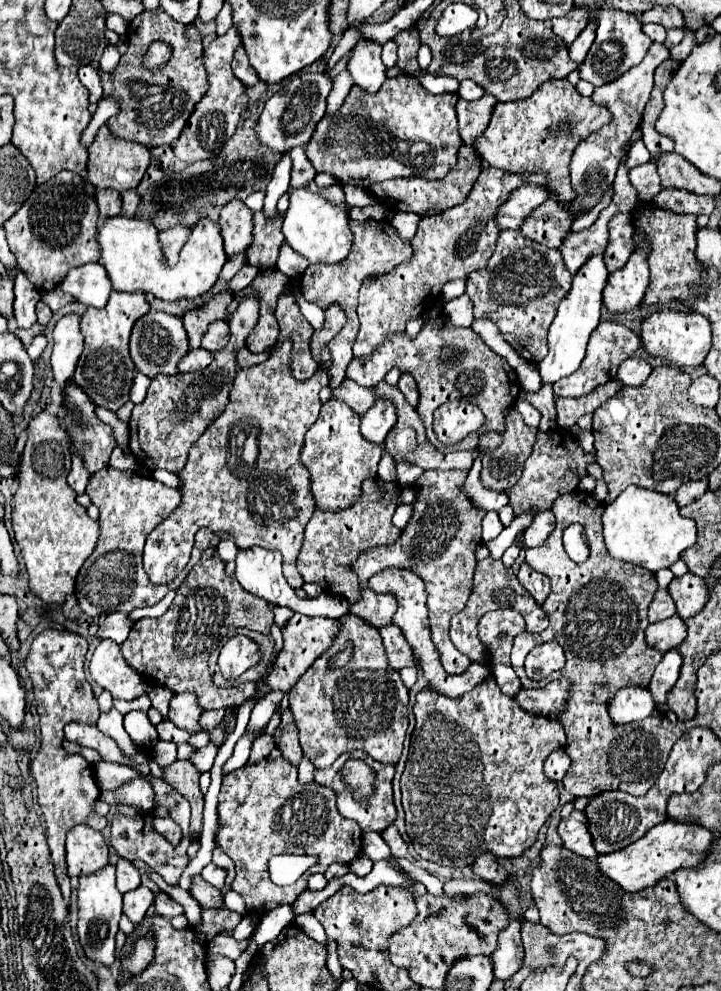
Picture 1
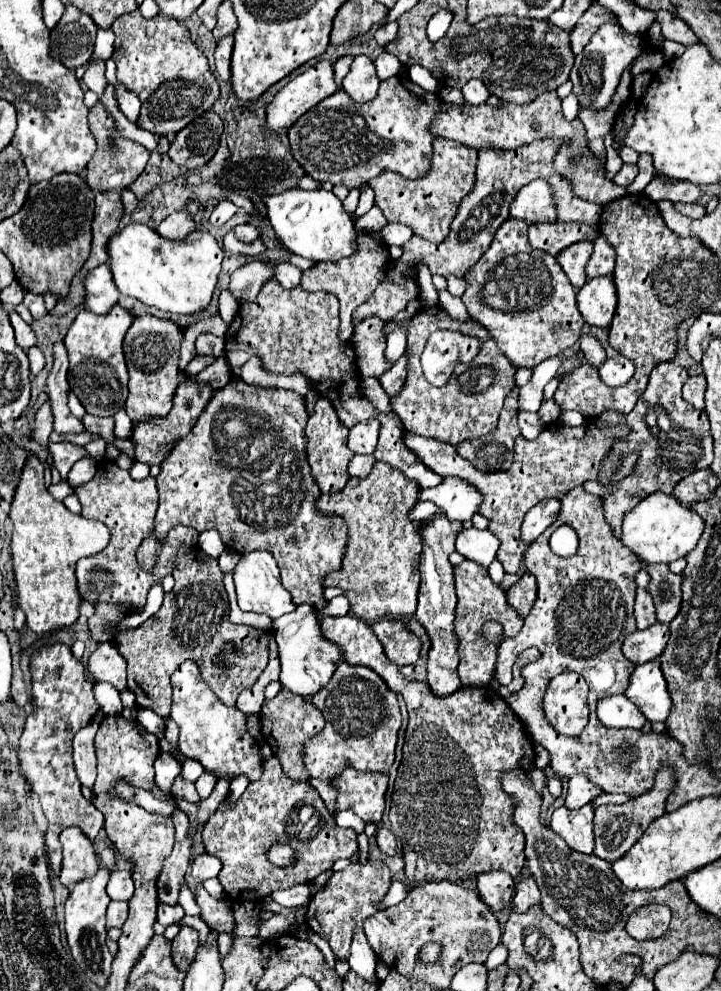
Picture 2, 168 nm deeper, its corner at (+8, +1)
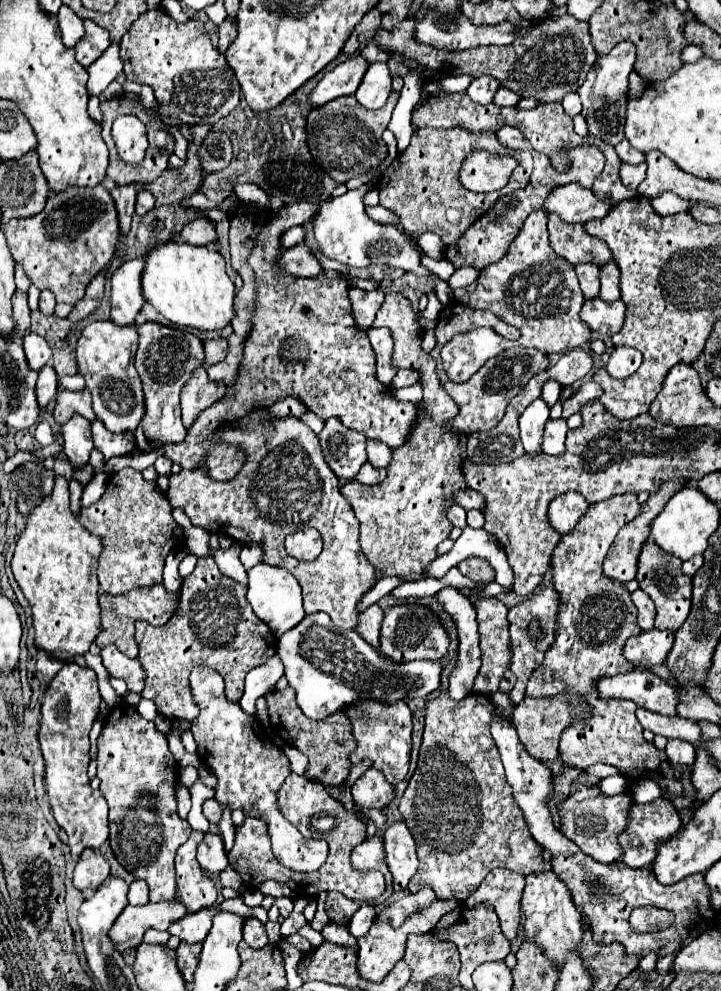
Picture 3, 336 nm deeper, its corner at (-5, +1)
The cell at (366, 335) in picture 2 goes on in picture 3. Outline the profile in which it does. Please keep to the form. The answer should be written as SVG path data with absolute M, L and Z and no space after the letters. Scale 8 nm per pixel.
M386 293L374 327L388 327L392 331L392 359L398 370L414 369L420 373L424 403L422 409L418 409L418 419L412 427L412 435L408 435L408 443L394 451L386 479L378 485L350 481L340 487L340 493L352 505L360 521L360 545L366 559L374 565L376 575L400 575L418 581L424 567L434 561L438 543L442 543L452 529L446 517L448 509L456 505L452 495L466 487L460 451L462 435L452 435L452 431L448 431L448 423L456 417L458 407L436 375L436 361L420 347L424 331L418 327L418 313L402 293Z

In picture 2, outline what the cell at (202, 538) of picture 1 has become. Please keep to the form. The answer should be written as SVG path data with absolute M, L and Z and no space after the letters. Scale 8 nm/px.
M101 459L97 461L95 477L89 483L79 485L75 489L75 495L83 505L83 517L97 519L105 523L111 531L111 541L103 551L91 555L89 559L81 559L77 563L75 573L77 573L77 589L81 599L87 599L91 603L115 603L127 607L129 611L139 611L145 605L145 597L149 589L155 583L161 583L165 575L173 573L177 553L197 549L199 533L191 527L179 525L167 535L167 543L159 555L155 571L147 573L137 565L135 551L141 545L141 541L147 537L147 527L157 511L157 487L153 477L135 481L129 477L125 469L119 469L113 461Z

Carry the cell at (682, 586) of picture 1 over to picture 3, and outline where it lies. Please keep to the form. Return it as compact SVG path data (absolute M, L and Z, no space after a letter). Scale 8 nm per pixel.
M646 541L644 547L640 549L640 559L638 559L638 573L636 581L642 591L648 593L648 597L654 601L656 607L656 629L668 629L668 631L678 631L682 623L686 621L690 613L690 599L692 599L692 579L682 573L682 561L664 553L654 541Z

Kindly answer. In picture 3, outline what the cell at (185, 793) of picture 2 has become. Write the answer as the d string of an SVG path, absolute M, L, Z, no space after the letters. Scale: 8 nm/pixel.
M208 799L208 801L204 801L202 813L204 813L204 817L206 817L212 825L218 825L220 819L222 819L222 807L220 807L220 803L218 803L216 799Z

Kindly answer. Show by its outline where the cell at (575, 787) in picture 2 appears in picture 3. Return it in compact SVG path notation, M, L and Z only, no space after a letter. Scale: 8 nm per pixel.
M614 775L614 777L606 777L600 783L600 789L604 795L618 795L622 791L626 791L626 777L624 775Z

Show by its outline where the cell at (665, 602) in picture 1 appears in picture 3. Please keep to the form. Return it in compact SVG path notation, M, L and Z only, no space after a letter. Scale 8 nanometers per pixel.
M636 589L632 593L632 603L636 603L636 609L638 609L638 627L642 631L648 631L654 627L654 605L650 601L650 597L642 591L642 589Z

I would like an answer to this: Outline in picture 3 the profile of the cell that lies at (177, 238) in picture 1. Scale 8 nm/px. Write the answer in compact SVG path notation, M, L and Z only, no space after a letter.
M196 219L182 229L180 237L190 245L210 245L216 241L216 229L208 219Z

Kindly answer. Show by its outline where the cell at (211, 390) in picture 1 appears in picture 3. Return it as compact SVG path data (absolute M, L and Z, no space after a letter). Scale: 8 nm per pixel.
M298 243L280 255L280 269L296 277L316 277L322 273L322 265L306 243Z

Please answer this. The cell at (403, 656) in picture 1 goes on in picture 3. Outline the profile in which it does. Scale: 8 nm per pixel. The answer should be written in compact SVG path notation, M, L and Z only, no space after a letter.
M422 603L394 605L384 611L384 621L380 627L380 653L402 663L414 659L442 659L448 651L448 633L434 611L424 607Z

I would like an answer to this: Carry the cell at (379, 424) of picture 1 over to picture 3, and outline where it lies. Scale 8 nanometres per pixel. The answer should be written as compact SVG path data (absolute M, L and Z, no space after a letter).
M368 439L368 463L374 467L374 469L386 469L388 463L392 461L392 449L380 441L374 441L374 439Z

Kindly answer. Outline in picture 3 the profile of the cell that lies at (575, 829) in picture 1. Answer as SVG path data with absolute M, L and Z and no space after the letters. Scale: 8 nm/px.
M580 785L572 795L556 803L560 813L560 831L596 861L600 863L620 861L622 851L618 845L618 835L624 829L628 829L628 811L632 805L634 799L632 793L628 791L608 797L598 789L598 785Z

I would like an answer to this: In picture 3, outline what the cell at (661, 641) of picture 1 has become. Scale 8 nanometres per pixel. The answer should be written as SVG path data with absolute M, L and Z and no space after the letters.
M660 629L642 631L626 641L624 657L636 667L642 667L642 669L654 667L664 663L666 655L672 649L672 643L674 643L672 631L660 631Z

